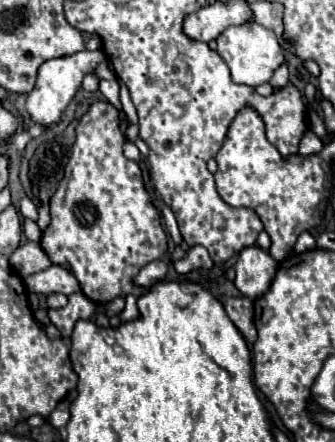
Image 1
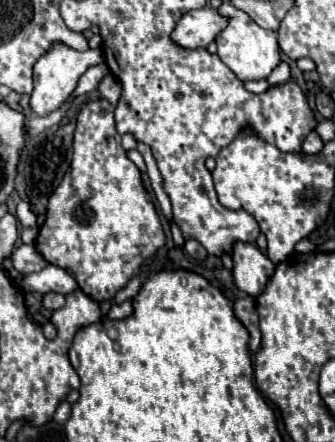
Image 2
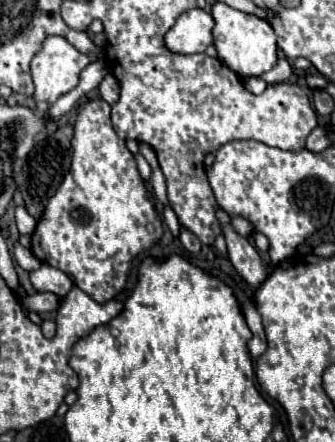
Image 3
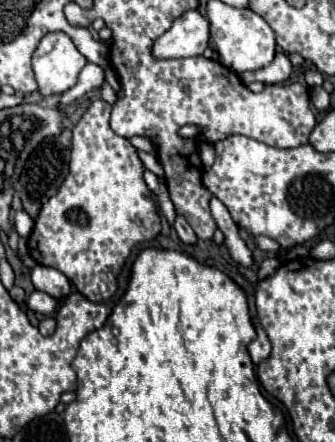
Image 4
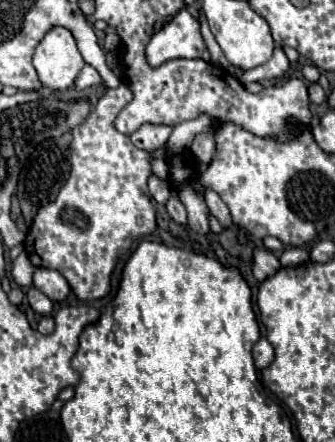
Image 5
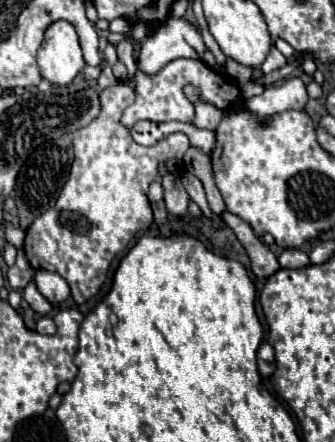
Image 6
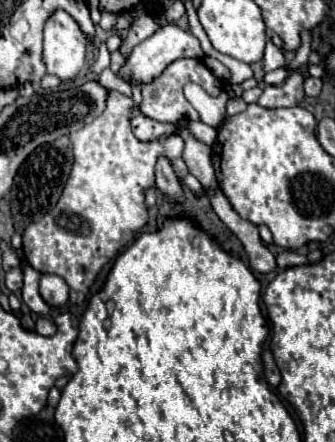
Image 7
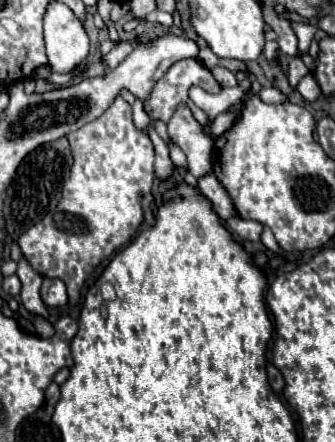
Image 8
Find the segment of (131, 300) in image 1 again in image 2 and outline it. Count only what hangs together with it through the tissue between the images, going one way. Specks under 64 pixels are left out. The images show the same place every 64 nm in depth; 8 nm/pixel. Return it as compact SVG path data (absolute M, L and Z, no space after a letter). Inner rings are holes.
M126 300L122 304L112 304L112 310L108 312L108 318L112 320L122 320L132 314L132 300Z

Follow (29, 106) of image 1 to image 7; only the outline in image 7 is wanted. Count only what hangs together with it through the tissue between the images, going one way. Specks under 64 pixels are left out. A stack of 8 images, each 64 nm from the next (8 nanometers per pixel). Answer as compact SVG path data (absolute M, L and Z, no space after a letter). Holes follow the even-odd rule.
M56 12L56 16L48 18L42 52L48 74L58 76L62 82L70 82L86 62L86 48L88 40L72 16Z

